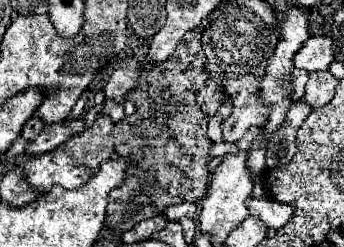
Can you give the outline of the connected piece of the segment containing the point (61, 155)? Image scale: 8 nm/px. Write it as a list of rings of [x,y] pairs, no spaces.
[[[100,114],[90,130],[72,136],[68,142],[60,144],[56,150],[46,152],[42,156],[36,156],[36,158],[34,156],[30,156],[30,158],[20,156],[16,166],[24,168],[32,188],[40,188],[40,190],[44,190],[44,194],[46,194],[46,190],[52,190],[55,185],[61,185],[66,189],[78,188],[86,184],[92,174],[96,174],[102,160],[112,158],[112,154],[114,154],[112,128],[114,128],[114,122],[108,116]]]

